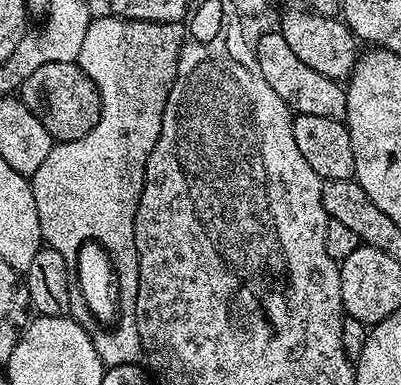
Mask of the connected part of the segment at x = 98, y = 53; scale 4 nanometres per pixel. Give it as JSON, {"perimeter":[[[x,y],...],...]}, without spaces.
{"perimeter":[[[115,16],[107,17],[93,17],[90,28],[86,28],[86,36],[82,40],[82,52],[78,52],[76,57],[80,69],[96,85],[96,91],[100,94],[100,122],[94,124],[94,128],[78,140],[56,142],[46,160],[43,160],[42,166],[30,178],[38,214],[44,214],[44,222],[56,222],[56,226],[48,230],[47,236],[52,238],[52,247],[58,252],[64,250],[62,258],[69,259],[72,251],[79,250],[76,242],[82,242],[80,238],[92,235],[94,241],[108,253],[107,261],[112,263],[113,272],[116,273],[119,315],[111,328],[97,322],[80,291],[73,288],[70,292],[68,317],[82,324],[82,328],[86,328],[86,336],[94,340],[94,352],[98,352],[105,368],[131,362],[139,363],[142,358],[142,340],[138,336],[136,315],[138,244],[134,240],[134,220],[144,187],[146,160],[150,152],[154,152],[154,144],[162,132],[162,116],[172,81],[176,76],[176,65],[180,59],[180,49],[186,33],[185,27],[175,22],[143,22]]]}

